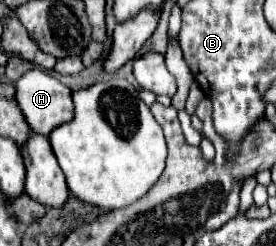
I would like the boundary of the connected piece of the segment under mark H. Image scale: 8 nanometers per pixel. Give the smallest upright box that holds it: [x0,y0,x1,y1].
[16,67,74,137]

